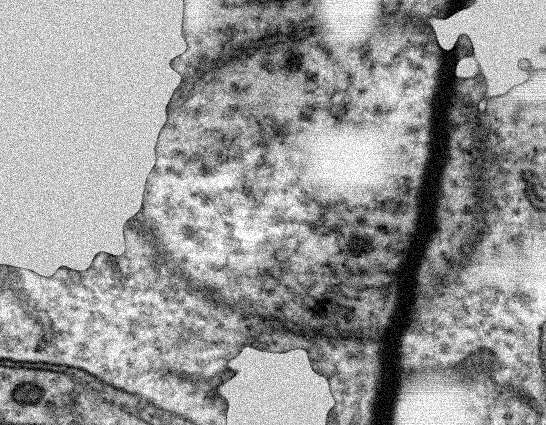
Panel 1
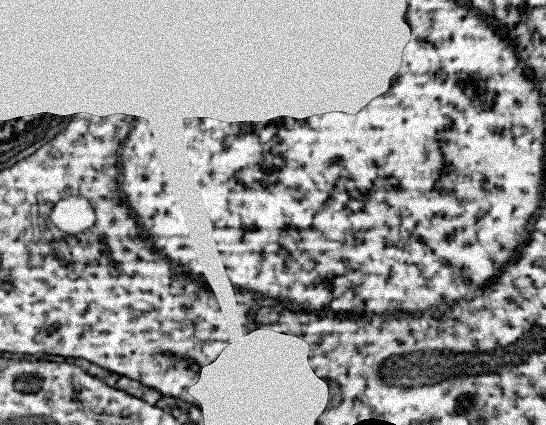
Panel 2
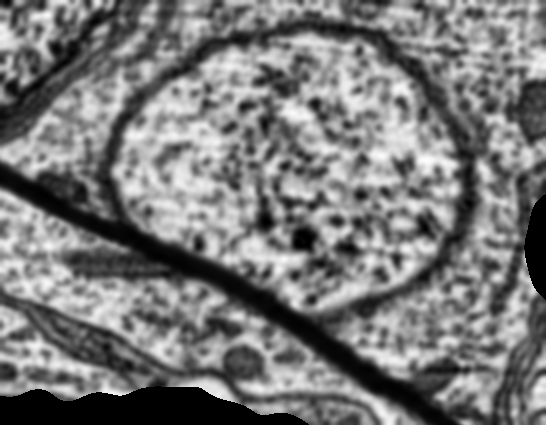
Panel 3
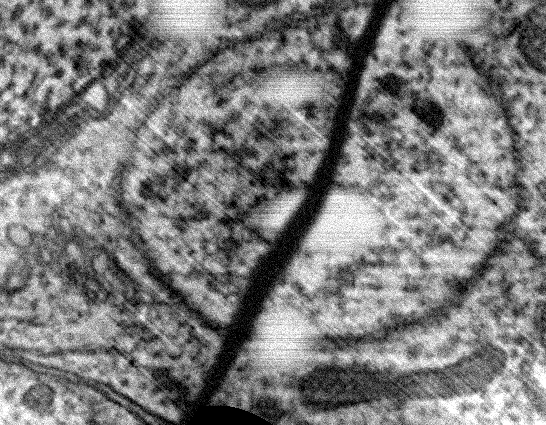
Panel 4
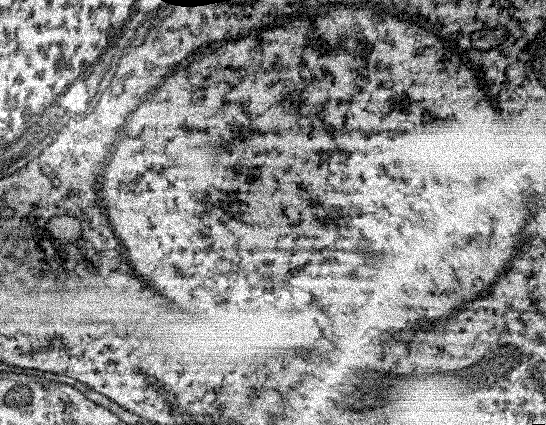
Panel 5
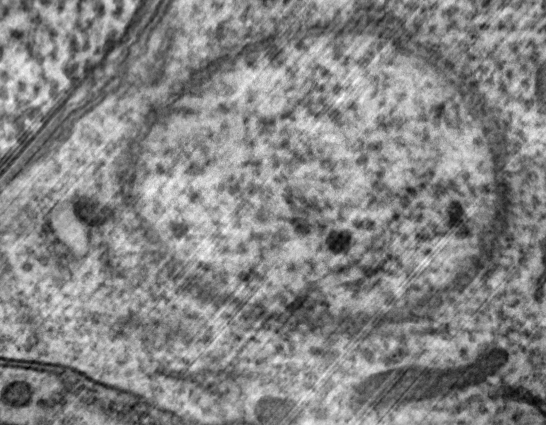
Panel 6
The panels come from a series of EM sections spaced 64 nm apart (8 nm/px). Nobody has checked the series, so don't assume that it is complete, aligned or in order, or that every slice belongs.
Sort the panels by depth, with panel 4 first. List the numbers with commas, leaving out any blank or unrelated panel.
4, 5, 2, 1, 6, 3

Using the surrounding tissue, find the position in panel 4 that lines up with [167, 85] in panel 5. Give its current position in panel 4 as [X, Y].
[190, 87]

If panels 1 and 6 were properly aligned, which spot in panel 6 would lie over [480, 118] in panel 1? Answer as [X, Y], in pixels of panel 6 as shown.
[507, 122]

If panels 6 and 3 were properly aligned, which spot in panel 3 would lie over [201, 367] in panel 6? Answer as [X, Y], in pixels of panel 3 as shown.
[179, 309]

